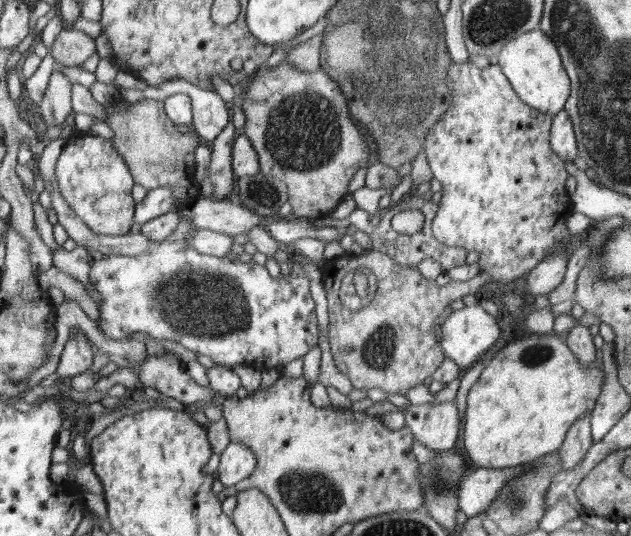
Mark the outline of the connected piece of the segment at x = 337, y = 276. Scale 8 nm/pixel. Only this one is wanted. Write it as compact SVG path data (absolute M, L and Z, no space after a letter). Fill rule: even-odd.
M369 249L364 254L338 257L329 262L323 272L324 289L328 300L328 336L336 367L348 376L356 389L369 390L379 387L387 394L400 395L406 395L410 389L418 387L426 377L432 376L437 371L440 363L444 363L444 349L442 345L438 345L438 335L436 335L438 315L444 313L444 309L456 299L462 299L466 295L478 295L477 291L492 281L490 274L486 270L481 270L475 277L467 281L450 280L446 285L438 286L434 280L424 279L416 271L416 267L400 265L385 252L374 249ZM362 266L376 269L378 287L366 308L350 310L343 305L339 298L340 286L347 273L350 273L355 267Z

